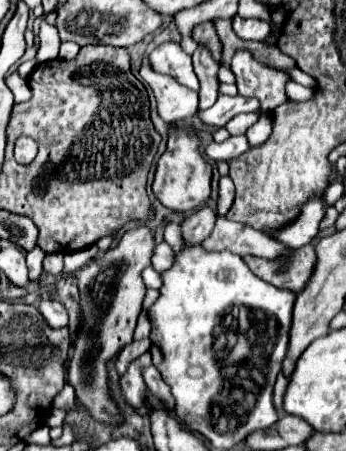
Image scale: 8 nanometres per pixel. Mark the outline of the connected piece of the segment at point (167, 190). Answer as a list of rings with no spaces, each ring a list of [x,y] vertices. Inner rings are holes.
[[[170,129],[168,149],[158,161],[156,177],[152,183],[152,191],[160,199],[160,203],[172,211],[190,213],[202,207],[210,197],[210,179],[212,179],[212,167],[208,161],[204,161],[202,153],[198,151],[198,137],[194,137],[184,129],[182,131]]]

